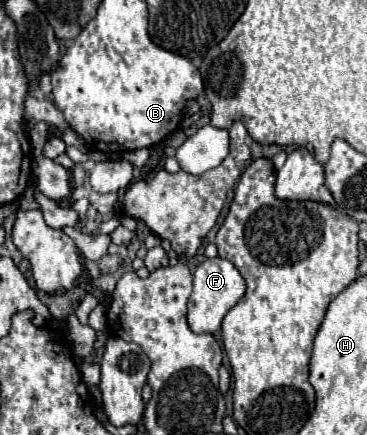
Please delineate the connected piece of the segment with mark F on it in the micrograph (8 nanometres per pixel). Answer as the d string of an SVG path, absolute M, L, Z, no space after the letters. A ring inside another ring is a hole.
M215 257L205 259L201 265L197 265L193 275L193 293L189 297L189 311L187 321L193 333L215 333L221 329L221 321L227 315L231 307L245 295L245 279L235 269L235 265L227 259Z

